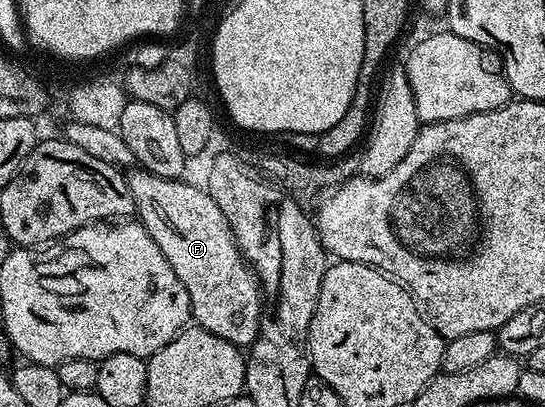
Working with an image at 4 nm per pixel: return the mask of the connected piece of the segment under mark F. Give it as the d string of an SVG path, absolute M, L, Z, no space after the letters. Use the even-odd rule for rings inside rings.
M143 169L129 170L126 178L130 197L134 197L135 214L139 222L143 223L150 237L154 237L154 245L162 249L162 257L170 261L170 269L174 269L178 281L186 285L186 293L190 293L192 319L195 326L230 341L235 347L247 348L256 340L256 335L260 332L262 288L256 272L249 267L244 260L244 255L238 249L232 229L221 209L208 195L207 190L188 185L181 178L158 177Z

